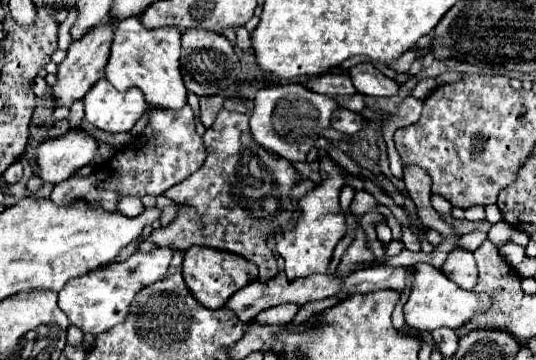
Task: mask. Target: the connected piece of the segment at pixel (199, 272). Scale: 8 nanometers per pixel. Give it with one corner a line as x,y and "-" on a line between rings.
189,247
183,255
181,267
183,267
183,279
189,287
189,291
207,309
223,307
233,293
237,293
239,289
243,289
245,285
249,285
251,281
257,279
257,267
251,265
251,261
247,261
235,253
227,253
227,251
219,251
219,249
215,251
211,247

